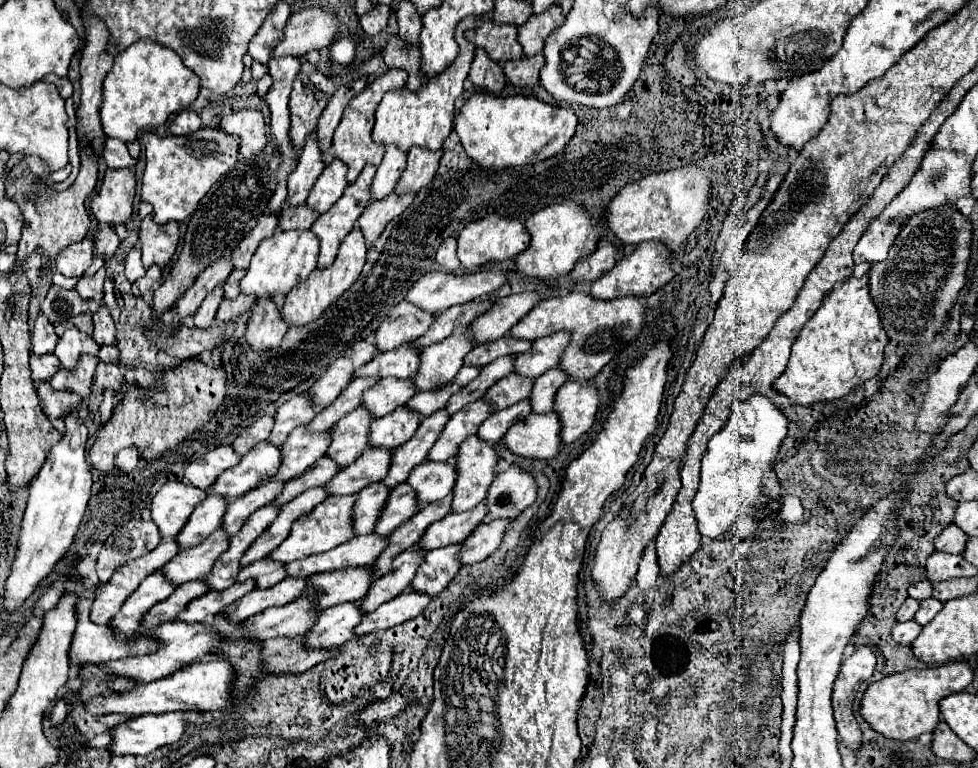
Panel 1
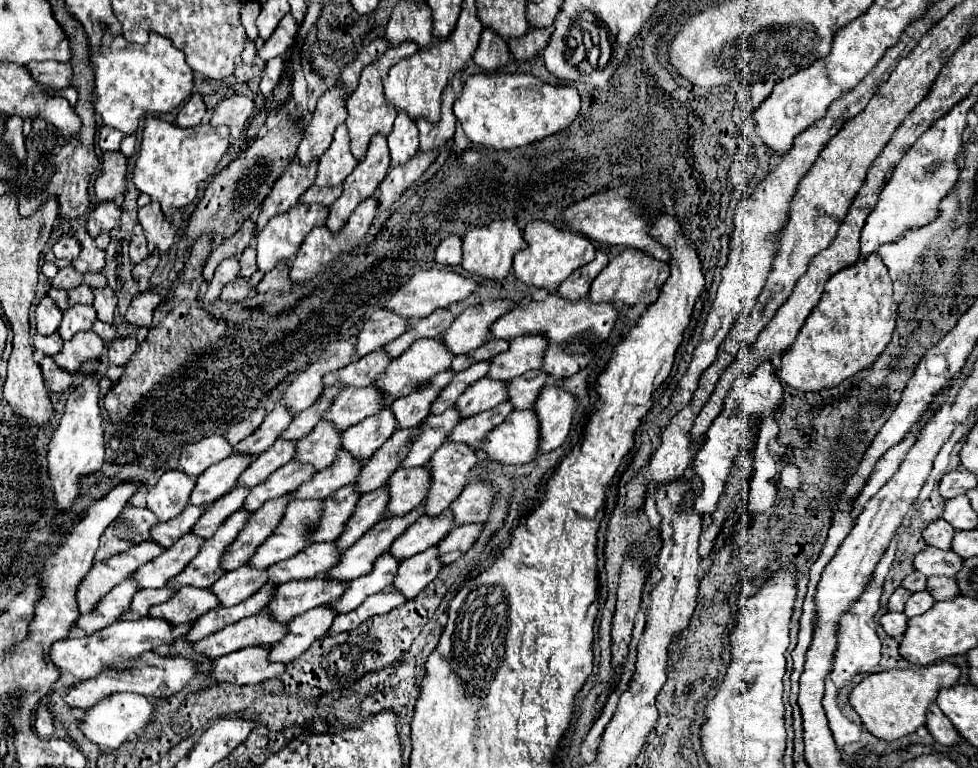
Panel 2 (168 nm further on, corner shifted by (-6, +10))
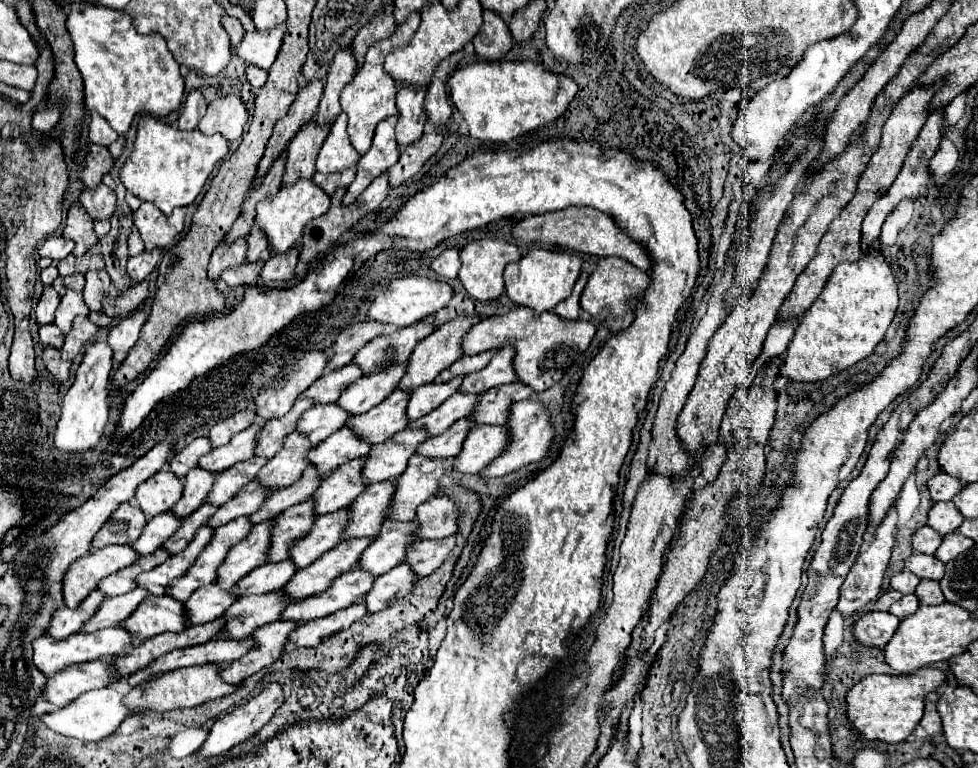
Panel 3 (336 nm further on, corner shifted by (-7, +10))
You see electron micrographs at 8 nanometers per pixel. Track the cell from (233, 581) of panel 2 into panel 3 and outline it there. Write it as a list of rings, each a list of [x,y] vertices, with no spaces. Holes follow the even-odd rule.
[[[211,583],[205,587],[199,587],[187,601],[185,601],[185,615],[189,617],[189,625],[201,625],[201,623],[209,623],[215,621],[217,617],[221,617],[221,613],[233,603],[237,601],[235,595],[231,595],[229,591],[221,589],[219,585]]]

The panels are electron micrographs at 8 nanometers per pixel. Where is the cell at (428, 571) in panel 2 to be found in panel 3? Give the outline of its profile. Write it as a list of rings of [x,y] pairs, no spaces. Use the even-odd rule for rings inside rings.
[[[403,563],[403,565],[397,565],[395,569],[391,569],[389,573],[377,577],[373,583],[373,589],[369,593],[365,593],[363,601],[369,609],[369,613],[375,613],[375,611],[385,609],[395,599],[405,597],[413,585],[415,585],[413,571],[409,569],[407,563]]]

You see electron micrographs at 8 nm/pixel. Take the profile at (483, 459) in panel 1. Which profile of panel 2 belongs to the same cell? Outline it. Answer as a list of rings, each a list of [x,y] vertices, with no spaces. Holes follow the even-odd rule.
[[[446,441],[430,461],[432,487],[426,501],[426,515],[438,515],[456,501],[464,485],[470,483],[468,475],[478,467],[476,449]]]

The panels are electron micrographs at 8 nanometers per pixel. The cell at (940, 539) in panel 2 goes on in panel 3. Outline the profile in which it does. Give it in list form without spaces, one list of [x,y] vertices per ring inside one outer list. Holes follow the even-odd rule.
[[[921,527],[913,533],[913,541],[911,547],[917,553],[925,553],[925,555],[935,555],[937,547],[941,545],[941,535],[935,533],[935,529],[931,527]]]

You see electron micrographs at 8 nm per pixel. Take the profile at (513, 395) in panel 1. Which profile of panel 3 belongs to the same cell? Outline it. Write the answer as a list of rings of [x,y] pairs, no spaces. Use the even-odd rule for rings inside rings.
[[[453,393],[445,403],[441,403],[437,409],[421,417],[415,427],[423,427],[427,431],[427,437],[437,437],[443,431],[447,431],[457,419],[467,417],[473,407],[477,405],[479,395],[469,393]]]

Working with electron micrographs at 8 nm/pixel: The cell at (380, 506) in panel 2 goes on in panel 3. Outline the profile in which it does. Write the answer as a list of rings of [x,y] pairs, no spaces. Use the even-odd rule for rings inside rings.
[[[345,509],[317,517],[313,529],[309,529],[311,533],[307,533],[305,539],[297,541],[297,545],[293,545],[293,549],[289,551],[289,561],[293,561],[297,567],[311,565],[315,559],[319,559],[325,551],[333,549],[343,539],[345,525],[347,525]]]

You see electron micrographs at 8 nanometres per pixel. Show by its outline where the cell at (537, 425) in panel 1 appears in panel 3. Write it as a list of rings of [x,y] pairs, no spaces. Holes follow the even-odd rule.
[[[477,425],[473,427],[463,443],[461,453],[453,459],[453,473],[479,473],[485,469],[509,443],[509,433],[505,427]]]

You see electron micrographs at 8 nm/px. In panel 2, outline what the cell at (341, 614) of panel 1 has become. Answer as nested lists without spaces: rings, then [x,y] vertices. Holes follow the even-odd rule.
[[[320,605],[316,609],[310,609],[308,613],[302,613],[300,617],[294,617],[288,623],[290,633],[282,641],[272,645],[268,659],[290,663],[292,659],[300,657],[300,653],[304,653],[314,641],[322,639],[330,631],[336,615],[338,613],[336,609],[332,609],[332,605]]]

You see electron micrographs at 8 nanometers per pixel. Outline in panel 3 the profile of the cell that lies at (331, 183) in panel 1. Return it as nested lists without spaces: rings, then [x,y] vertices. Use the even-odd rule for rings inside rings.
[[[341,113],[337,121],[331,125],[331,131],[325,143],[319,149],[317,171],[321,173],[337,173],[355,165],[359,161],[359,153],[353,149],[347,135],[347,115]]]

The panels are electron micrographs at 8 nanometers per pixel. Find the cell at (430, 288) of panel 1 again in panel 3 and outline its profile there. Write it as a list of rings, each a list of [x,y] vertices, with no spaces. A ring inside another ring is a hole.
[[[401,277],[395,279],[387,285],[387,289],[379,291],[367,311],[367,319],[377,321],[377,323],[389,323],[395,327],[407,327],[413,325],[429,315],[435,315],[439,309],[443,309],[449,299],[453,297],[453,289],[443,283],[443,281],[435,281],[435,279],[427,279],[427,277]]]

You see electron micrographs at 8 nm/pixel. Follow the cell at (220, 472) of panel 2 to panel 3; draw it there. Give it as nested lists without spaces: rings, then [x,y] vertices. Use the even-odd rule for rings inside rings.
[[[193,469],[185,475],[183,479],[183,495],[181,501],[177,501],[177,505],[173,505],[173,509],[169,513],[173,513],[175,517],[187,517],[189,513],[193,513],[199,505],[203,505],[207,493],[211,491],[215,481],[213,473],[205,473],[205,469]]]

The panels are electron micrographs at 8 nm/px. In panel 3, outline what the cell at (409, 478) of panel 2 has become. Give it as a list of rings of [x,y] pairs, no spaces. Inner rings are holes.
[[[393,481],[373,483],[347,507],[349,509],[349,529],[345,537],[373,537],[373,531],[381,527],[383,517],[387,517],[387,507],[393,499]]]

